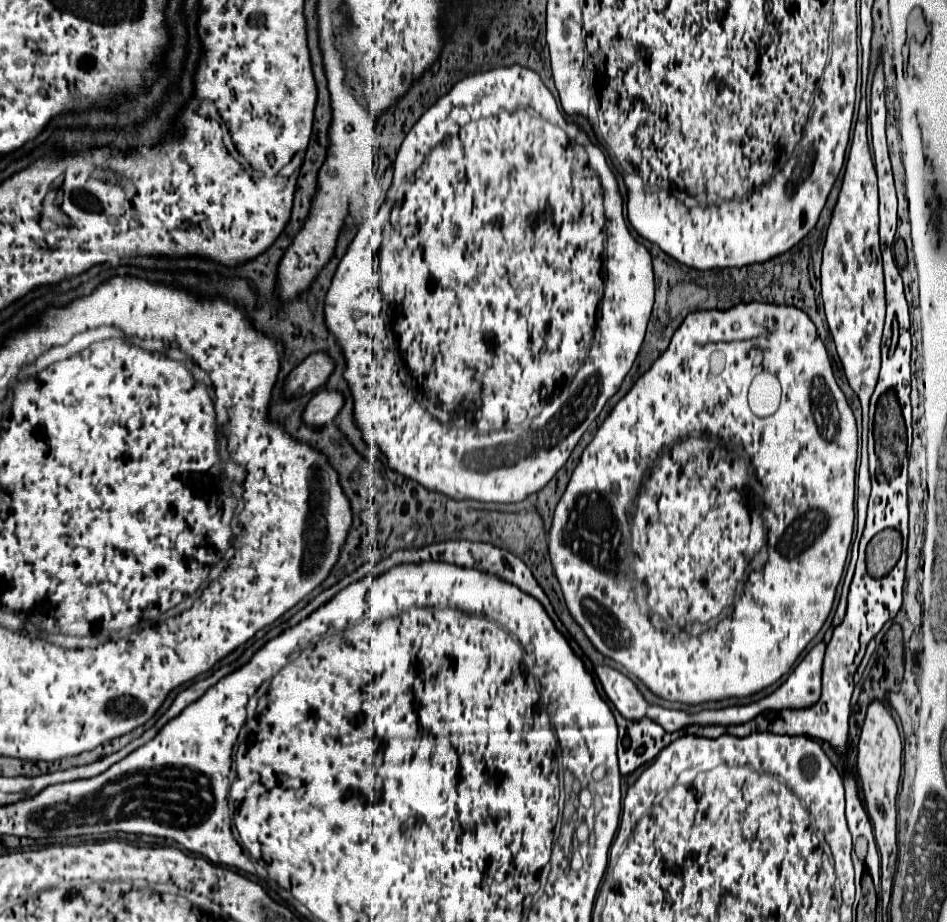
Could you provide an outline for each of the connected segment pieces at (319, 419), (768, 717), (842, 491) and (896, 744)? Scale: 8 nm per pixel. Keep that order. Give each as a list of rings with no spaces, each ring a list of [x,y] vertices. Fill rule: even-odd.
[[[321,388],[309,400],[303,418],[307,424],[323,426],[323,424],[331,422],[339,414],[341,408],[343,408],[343,394],[337,390],[331,392],[329,388]]]
[[[901,558],[899,564],[885,576],[883,580],[877,580],[875,584],[865,584],[847,606],[847,614],[843,622],[833,630],[833,638],[827,646],[827,654],[823,660],[823,690],[821,698],[807,708],[789,708],[789,710],[767,710],[755,720],[741,724],[741,726],[707,726],[707,728],[743,728],[745,736],[749,732],[773,732],[773,734],[807,734],[815,738],[827,740],[839,754],[847,752],[847,730],[849,730],[849,714],[851,714],[851,694],[853,694],[853,684],[851,678],[865,654],[865,648],[869,640],[881,630],[879,628],[879,608],[885,608],[885,604],[899,604],[901,608],[901,598],[903,598],[903,578],[905,578],[905,560]]]
[[[753,302],[753,304],[747,304],[747,306],[741,304],[737,308],[753,308],[753,324],[769,324],[767,334],[763,334],[765,336],[763,344],[767,344],[767,348],[763,348],[763,364],[759,364],[759,368],[777,374],[777,378],[781,380],[781,386],[785,388],[783,398],[781,398],[781,408],[773,416],[767,416],[767,418],[755,416],[747,406],[747,394],[753,380],[751,368],[711,368],[711,356],[707,356],[707,344],[689,342],[689,340],[695,340],[695,338],[685,338],[685,320],[683,320],[683,324],[673,334],[673,340],[671,340],[669,348],[635,382],[635,386],[627,392],[627,396],[617,402],[617,406],[611,410],[607,420],[597,430],[591,444],[585,448],[585,452],[583,452],[583,456],[581,456],[581,460],[579,460],[579,464],[577,464],[577,468],[575,468],[575,472],[573,472],[569,484],[567,484],[565,494],[563,494],[561,502],[557,504],[557,510],[555,510],[555,516],[553,516],[553,526],[549,530],[551,562],[553,562],[553,568],[555,568],[555,576],[561,584],[567,608],[569,608],[571,616],[577,620],[577,624],[583,628],[583,632],[589,636],[593,646],[603,656],[613,658],[615,662],[625,666],[631,674],[635,674],[639,680],[643,680],[657,696],[667,698],[667,700],[685,702],[685,704],[723,700],[723,698],[731,698],[731,696],[733,698],[751,696],[751,694],[771,686],[783,674],[787,674],[791,670],[797,656],[805,650],[805,646],[821,630],[821,626],[825,624],[825,620],[831,612],[835,590],[837,590],[837,584],[839,584],[841,574],[843,574],[843,566],[845,566],[845,558],[849,553],[854,529],[855,475],[858,457],[856,420],[853,418],[853,412],[851,412],[841,388],[835,382],[831,362],[827,358],[827,350],[825,350],[825,346],[823,346],[823,342],[821,342],[821,338],[815,330],[813,322],[809,320],[809,316],[803,310],[799,310],[795,306],[775,306],[775,304],[771,306],[771,304]],[[751,466],[755,468],[755,478],[759,480],[759,484],[765,490],[763,492],[763,503],[761,497],[756,498],[757,507],[754,515],[753,503],[749,499],[747,500],[747,494],[745,494],[745,488],[743,488],[748,469]],[[641,490],[645,490],[645,494],[647,494],[647,508],[663,508],[663,524],[667,524],[667,536],[665,538],[659,536],[659,532],[649,532],[647,524],[643,524],[641,514],[639,516],[633,514],[635,500],[639,498]],[[763,544],[767,544],[767,562],[763,564],[761,570],[753,568],[749,574],[745,574],[753,554],[759,552]],[[635,578],[639,580],[639,584],[643,584],[647,588],[647,604],[649,604],[651,614],[657,614],[663,620],[669,620],[679,628],[683,628],[687,622],[695,622],[695,620],[709,622],[711,618],[717,618],[725,608],[729,608],[729,616],[723,618],[717,624],[717,628],[705,630],[699,636],[693,636],[687,630],[679,630],[677,634],[673,634],[671,630],[659,630],[651,624],[651,618],[645,616],[641,612],[639,604],[637,604],[637,596],[635,596],[637,580]]]
[[[873,700],[867,708],[867,716],[861,728],[857,744],[857,778],[861,782],[865,808],[873,824],[875,840],[881,858],[897,858],[897,786],[901,778],[901,738],[897,724],[881,700]]]

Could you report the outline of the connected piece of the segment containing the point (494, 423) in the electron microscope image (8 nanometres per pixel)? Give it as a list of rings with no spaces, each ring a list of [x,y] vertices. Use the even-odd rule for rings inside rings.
[[[517,64],[469,76],[457,82],[449,94],[439,98],[405,136],[397,152],[395,174],[393,174],[388,192],[390,191],[399,193],[397,204],[391,210],[393,200],[387,200],[387,204],[381,206],[379,214],[367,220],[359,228],[357,236],[353,238],[353,242],[349,244],[345,256],[341,258],[337,266],[337,272],[333,276],[333,282],[325,300],[327,328],[337,336],[337,342],[343,346],[345,360],[347,360],[345,380],[349,382],[349,388],[353,392],[355,420],[361,426],[365,440],[369,444],[379,446],[385,452],[389,466],[393,470],[397,470],[399,474],[411,480],[417,480],[429,490],[437,490],[455,500],[463,500],[463,498],[481,500],[481,502],[525,500],[525,496],[539,492],[555,476],[555,472],[567,462],[569,454],[577,446],[583,432],[599,416],[607,400],[619,390],[625,374],[631,370],[633,360],[641,348],[645,328],[647,328],[651,308],[653,308],[655,286],[653,286],[651,256],[643,244],[637,244],[637,240],[631,236],[623,220],[623,198],[619,194],[617,180],[613,176],[605,154],[599,147],[594,146],[577,124],[569,124],[569,121],[565,120],[564,114],[561,114],[557,108],[553,94],[547,90],[541,78],[533,70],[517,66]],[[397,354],[401,354],[403,360],[409,360],[409,370],[423,396],[419,400],[423,402],[417,402],[413,392],[399,380]]]

